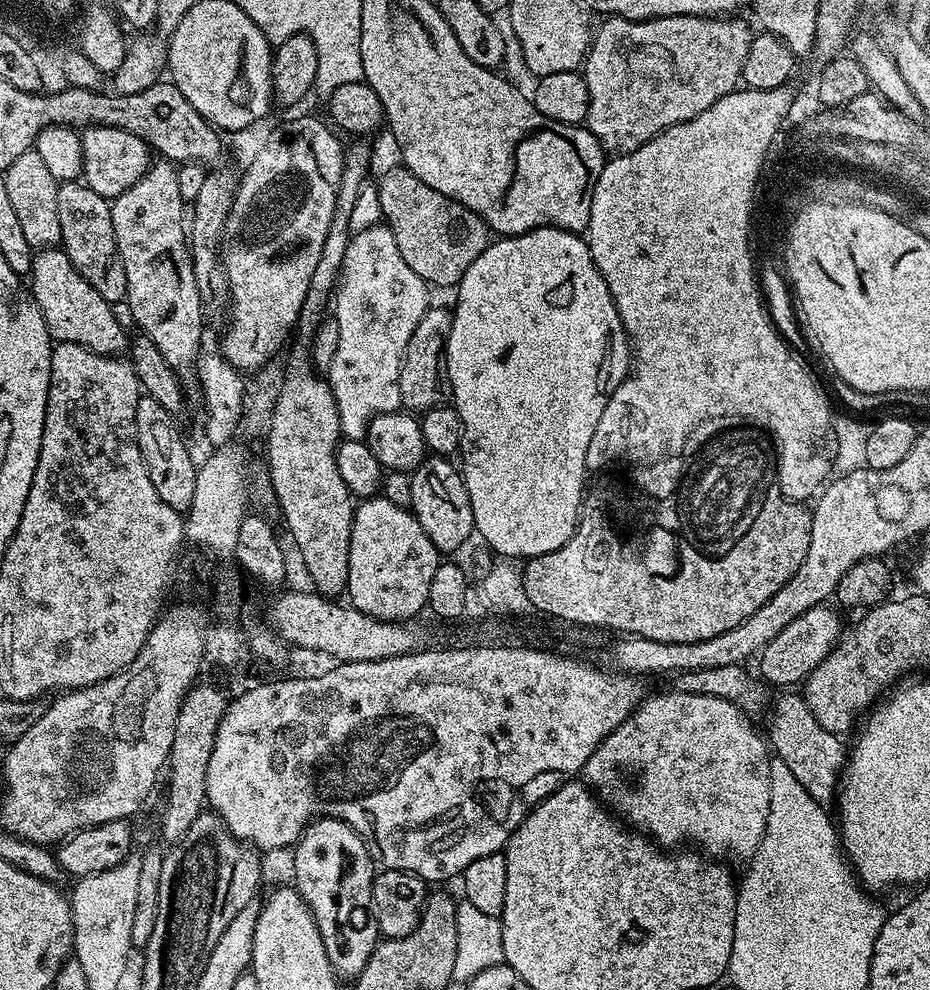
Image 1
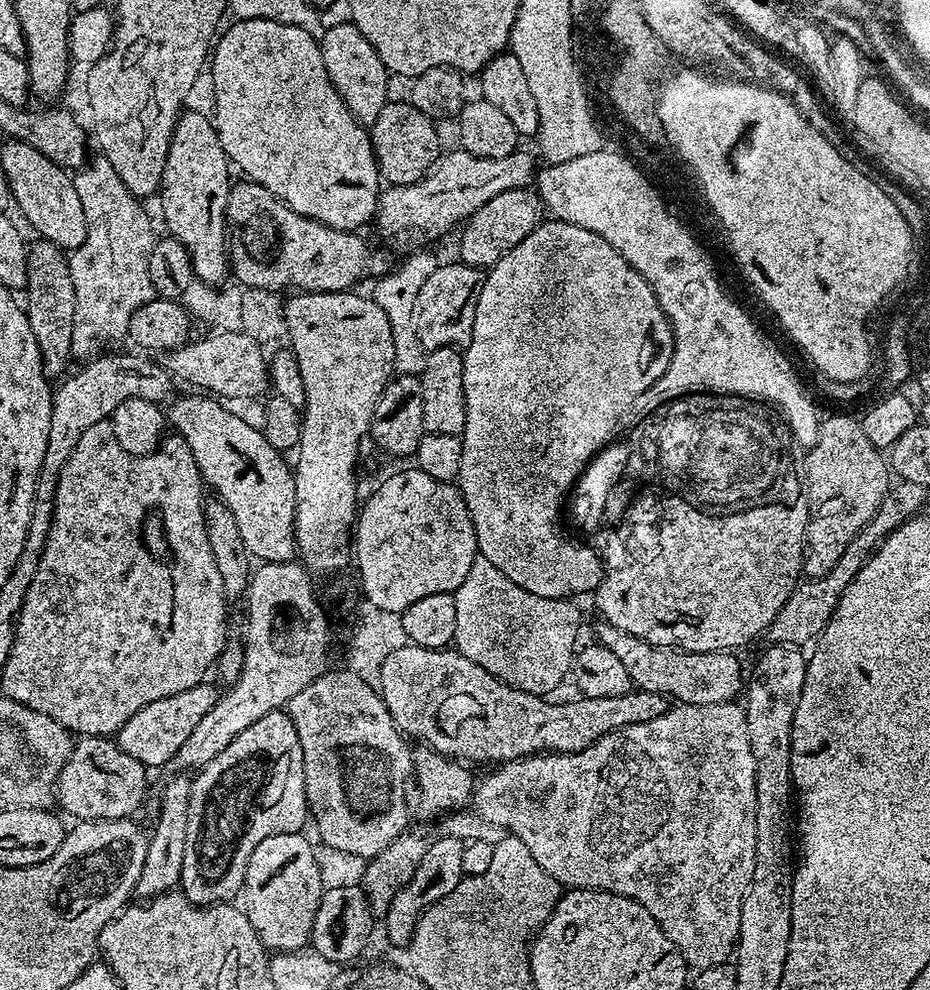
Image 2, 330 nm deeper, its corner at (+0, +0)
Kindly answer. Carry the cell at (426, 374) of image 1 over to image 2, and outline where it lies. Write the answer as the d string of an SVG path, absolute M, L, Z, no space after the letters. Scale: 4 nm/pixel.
M455 262L456 264L441 263L426 278L418 299L414 301L414 330L418 330L418 342L422 342L425 353L433 352L439 348L465 349L474 330L474 310L478 306L478 294L482 294L485 273L478 268L471 268L469 264Z

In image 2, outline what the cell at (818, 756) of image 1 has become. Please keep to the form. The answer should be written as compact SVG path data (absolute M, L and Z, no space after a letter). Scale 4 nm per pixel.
M599 621L595 636L620 659L633 685L648 693L660 693L680 704L714 706L735 701L746 684L746 672L740 669L739 655L727 652L684 652L681 648L656 647L644 639Z

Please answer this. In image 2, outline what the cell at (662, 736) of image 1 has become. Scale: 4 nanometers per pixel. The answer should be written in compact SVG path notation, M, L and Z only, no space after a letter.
M729 702L727 704L715 704L714 706L694 706L693 704L672 706L669 707L666 714L662 714L662 718L654 718L654 722L638 722L634 726L626 726L625 728L614 730L610 734L598 738L590 746L586 746L586 750L578 750L577 752L546 752L538 756L526 756L522 760L506 760L503 764L493 767L489 772L492 773L490 773L481 784L479 781L479 783L475 785L470 801L471 807L476 807L477 814L480 815L486 823L493 824L496 828L504 828L500 830L522 838L522 842L530 849L530 854L534 858L534 862L538 862L538 866L542 866L542 870L546 870L546 874L550 874L550 878L554 878L560 885L568 890L574 888L592 888L595 892L613 892L619 896L630 898L642 906L646 906L646 910L650 910L650 914L659 922L660 928L666 934L666 938L670 938L670 942L674 942L674 946L682 954L684 963L688 965L689 969L699 970L708 967L716 967L719 963L729 962L740 939L742 902L754 878L756 811L758 810L758 794L756 793L756 779L754 778L754 753L750 751L750 733L746 730L746 714L739 703Z

